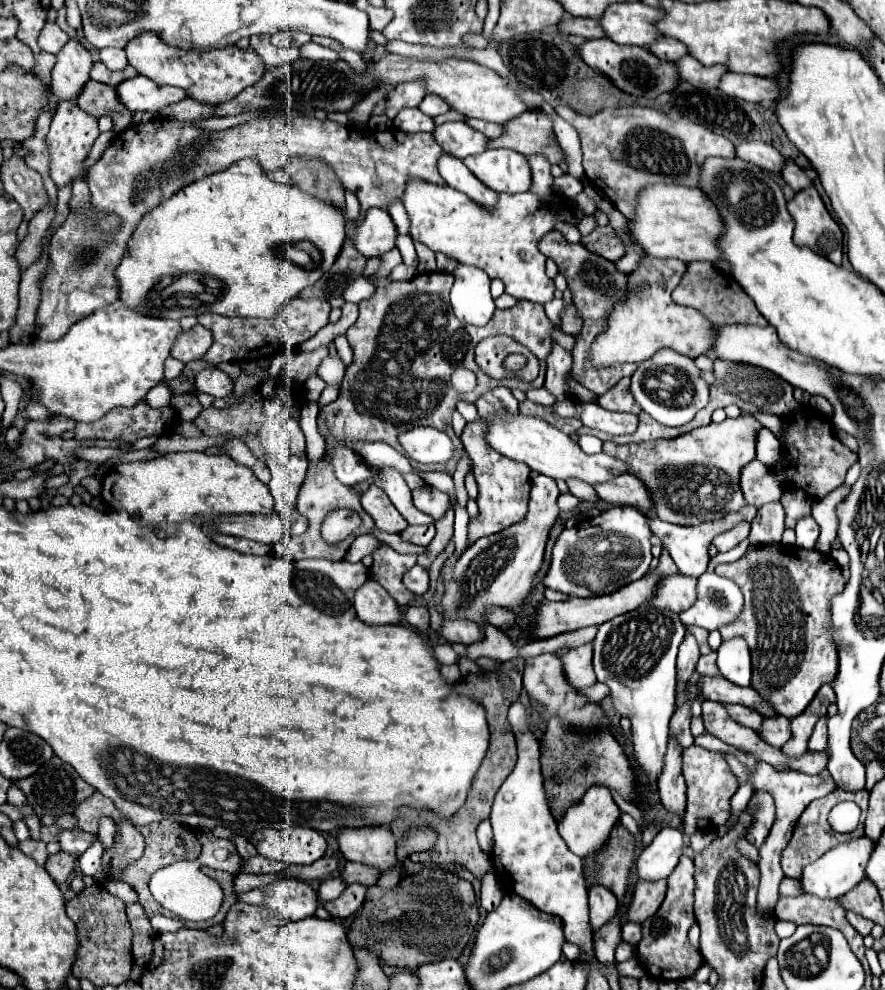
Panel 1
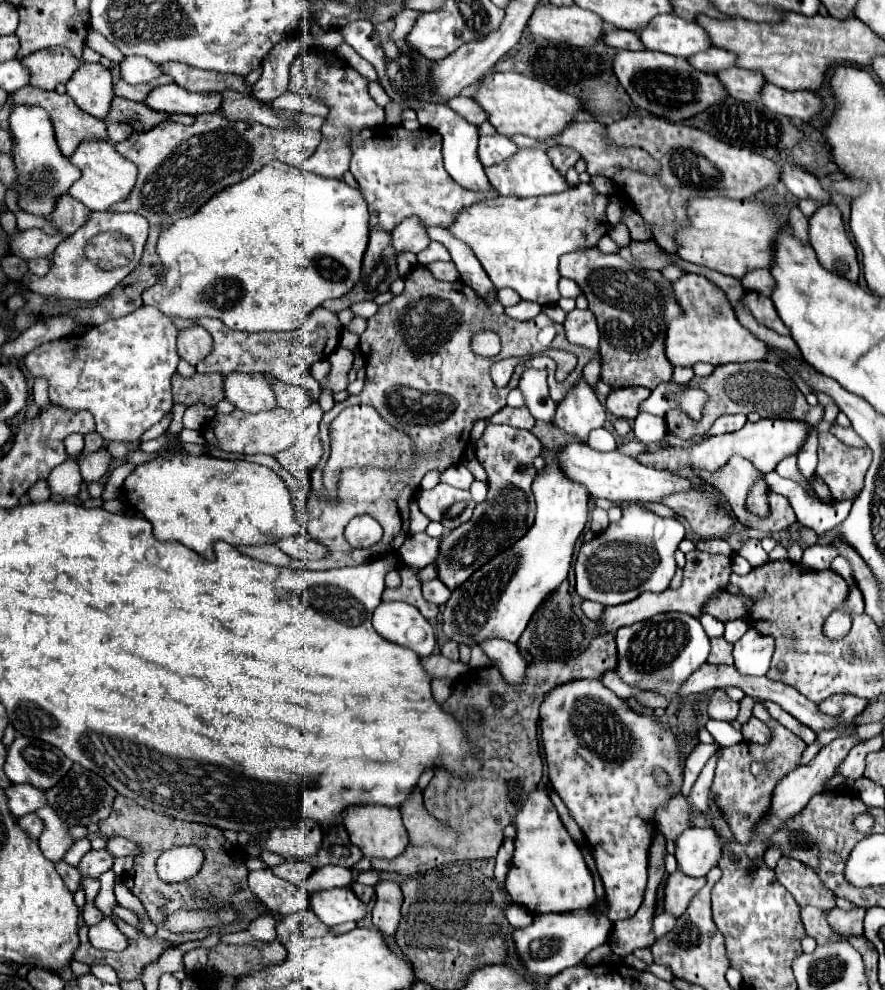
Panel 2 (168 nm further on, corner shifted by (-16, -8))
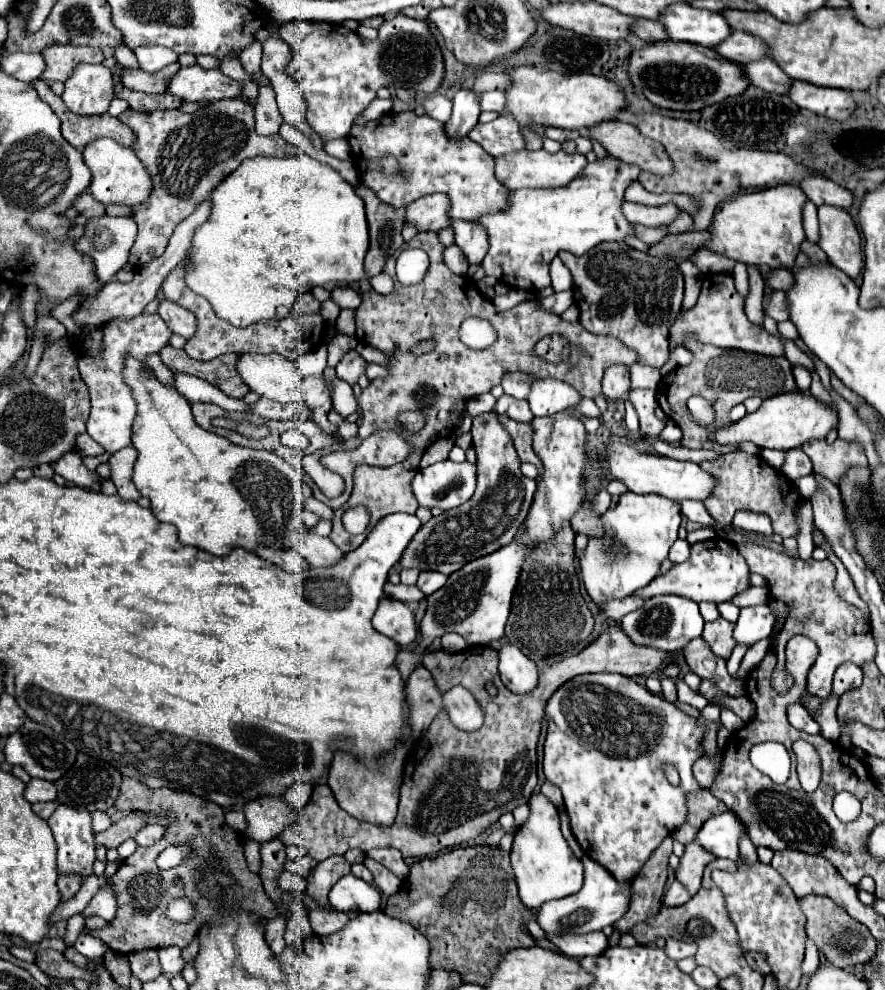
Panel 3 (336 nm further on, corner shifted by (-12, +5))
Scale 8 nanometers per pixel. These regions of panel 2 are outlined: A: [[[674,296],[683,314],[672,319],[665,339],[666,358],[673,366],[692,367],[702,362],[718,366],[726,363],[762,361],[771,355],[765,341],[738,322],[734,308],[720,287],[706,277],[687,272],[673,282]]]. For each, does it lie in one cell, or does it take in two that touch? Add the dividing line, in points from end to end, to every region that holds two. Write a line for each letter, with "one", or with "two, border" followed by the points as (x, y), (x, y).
A: one

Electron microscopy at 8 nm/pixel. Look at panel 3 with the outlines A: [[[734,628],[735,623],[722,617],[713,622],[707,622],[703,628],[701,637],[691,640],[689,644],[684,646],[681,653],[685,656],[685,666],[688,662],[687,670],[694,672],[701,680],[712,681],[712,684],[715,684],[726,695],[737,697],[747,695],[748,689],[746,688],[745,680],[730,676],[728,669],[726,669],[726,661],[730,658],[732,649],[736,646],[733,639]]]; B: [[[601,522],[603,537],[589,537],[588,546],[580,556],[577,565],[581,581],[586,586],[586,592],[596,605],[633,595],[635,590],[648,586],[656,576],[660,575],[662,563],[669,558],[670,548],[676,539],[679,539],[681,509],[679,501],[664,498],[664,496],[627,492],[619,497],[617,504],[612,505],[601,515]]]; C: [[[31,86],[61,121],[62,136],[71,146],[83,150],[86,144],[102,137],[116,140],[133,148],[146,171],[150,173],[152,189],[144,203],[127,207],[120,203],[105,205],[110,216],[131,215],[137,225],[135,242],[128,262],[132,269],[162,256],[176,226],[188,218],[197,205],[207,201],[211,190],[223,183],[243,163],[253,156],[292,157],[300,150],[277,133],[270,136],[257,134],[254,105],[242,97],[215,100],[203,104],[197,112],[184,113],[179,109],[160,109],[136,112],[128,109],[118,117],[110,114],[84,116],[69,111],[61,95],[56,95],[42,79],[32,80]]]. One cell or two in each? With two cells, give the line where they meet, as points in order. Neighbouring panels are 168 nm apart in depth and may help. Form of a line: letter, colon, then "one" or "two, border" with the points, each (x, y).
A: two, border (701, 636), (714, 653), (726, 660)
B: one
C: two, border (116, 117), (131, 129), (134, 137), (133, 147)

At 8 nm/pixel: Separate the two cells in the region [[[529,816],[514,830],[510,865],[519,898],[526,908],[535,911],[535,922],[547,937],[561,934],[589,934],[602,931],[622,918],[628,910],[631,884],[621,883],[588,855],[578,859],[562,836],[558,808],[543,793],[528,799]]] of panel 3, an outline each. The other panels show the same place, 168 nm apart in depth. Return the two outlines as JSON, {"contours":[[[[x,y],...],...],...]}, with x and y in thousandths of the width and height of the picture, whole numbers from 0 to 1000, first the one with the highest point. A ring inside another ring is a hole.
{"contours":[[[[601,801],[597,807],[598,824],[581,838],[576,874],[582,885],[586,907],[594,917],[608,920],[611,913],[651,903],[660,890],[659,871],[651,867],[635,844],[631,816],[614,801]]],[[[660,864],[656,870],[661,881],[658,898],[651,903],[615,911],[606,920],[605,931],[619,947],[642,942],[666,943],[680,940],[681,937],[692,935],[701,929],[710,919],[713,893],[698,891],[687,879],[671,871],[664,864]]]]}

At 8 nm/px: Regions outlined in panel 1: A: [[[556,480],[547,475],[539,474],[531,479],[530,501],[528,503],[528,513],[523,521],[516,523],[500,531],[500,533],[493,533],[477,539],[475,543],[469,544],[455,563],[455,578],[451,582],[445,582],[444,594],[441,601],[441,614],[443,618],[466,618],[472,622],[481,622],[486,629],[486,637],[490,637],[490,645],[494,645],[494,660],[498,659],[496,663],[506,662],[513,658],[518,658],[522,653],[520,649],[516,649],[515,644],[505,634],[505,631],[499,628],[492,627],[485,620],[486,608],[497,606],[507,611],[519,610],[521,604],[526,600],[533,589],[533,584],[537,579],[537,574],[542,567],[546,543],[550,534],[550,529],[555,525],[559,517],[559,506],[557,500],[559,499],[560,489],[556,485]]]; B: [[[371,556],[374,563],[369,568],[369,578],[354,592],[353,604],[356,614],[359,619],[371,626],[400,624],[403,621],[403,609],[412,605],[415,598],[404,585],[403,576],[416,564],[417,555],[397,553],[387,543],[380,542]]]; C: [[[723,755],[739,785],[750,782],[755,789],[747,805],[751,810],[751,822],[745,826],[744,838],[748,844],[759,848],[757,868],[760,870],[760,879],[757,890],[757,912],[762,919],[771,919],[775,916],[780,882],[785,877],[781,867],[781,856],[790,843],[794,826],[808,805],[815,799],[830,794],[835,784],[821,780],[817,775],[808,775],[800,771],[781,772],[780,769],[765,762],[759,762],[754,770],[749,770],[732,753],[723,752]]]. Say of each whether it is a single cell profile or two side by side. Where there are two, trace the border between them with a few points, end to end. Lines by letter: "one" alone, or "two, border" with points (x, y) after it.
A: one
B: two, border (369, 578), (375, 580), (402, 609)
C: two, border (755, 790), (762, 789), (769, 792), (775, 805), (774, 819), (769, 833), (759, 848)

